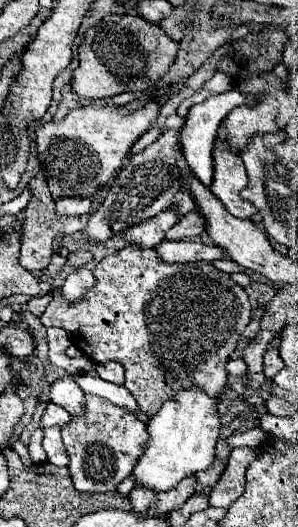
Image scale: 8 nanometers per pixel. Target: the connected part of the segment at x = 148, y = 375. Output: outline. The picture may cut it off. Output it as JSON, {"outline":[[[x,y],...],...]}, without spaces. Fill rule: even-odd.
{"outline":[[[126,246],[112,256],[106,256],[98,262],[94,276],[96,284],[78,302],[66,302],[66,298],[60,296],[62,290],[56,288],[50,304],[40,316],[42,324],[46,328],[64,328],[74,346],[78,346],[96,364],[110,360],[122,364],[126,370],[126,388],[146,416],[154,416],[170,394],[176,394],[180,388],[192,384],[218,398],[226,386],[226,362],[236,350],[242,330],[252,318],[248,294],[242,286],[232,282],[228,274],[216,270],[210,262],[166,264],[160,262],[154,248],[140,246]]]}

